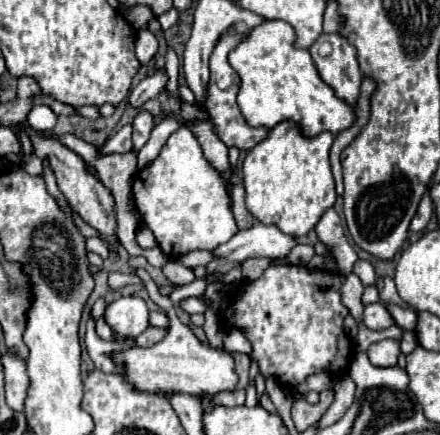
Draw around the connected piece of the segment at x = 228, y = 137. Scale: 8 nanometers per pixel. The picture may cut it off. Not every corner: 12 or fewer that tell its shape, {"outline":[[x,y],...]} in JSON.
{"outline":[[226,31],[210,57],[206,107],[228,147],[250,151],[268,137],[236,103],[240,77],[228,53],[248,39]]}

